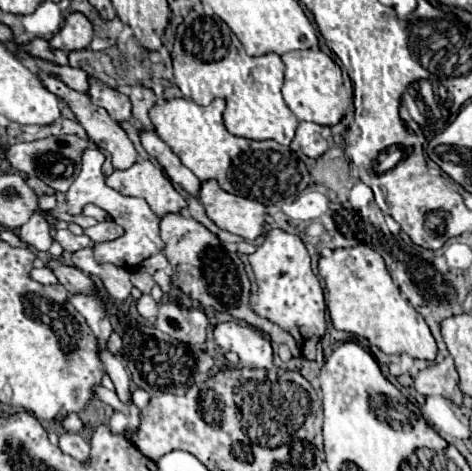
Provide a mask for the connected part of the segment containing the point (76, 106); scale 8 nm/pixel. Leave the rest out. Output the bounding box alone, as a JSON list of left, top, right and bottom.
[38,76,138,170]

